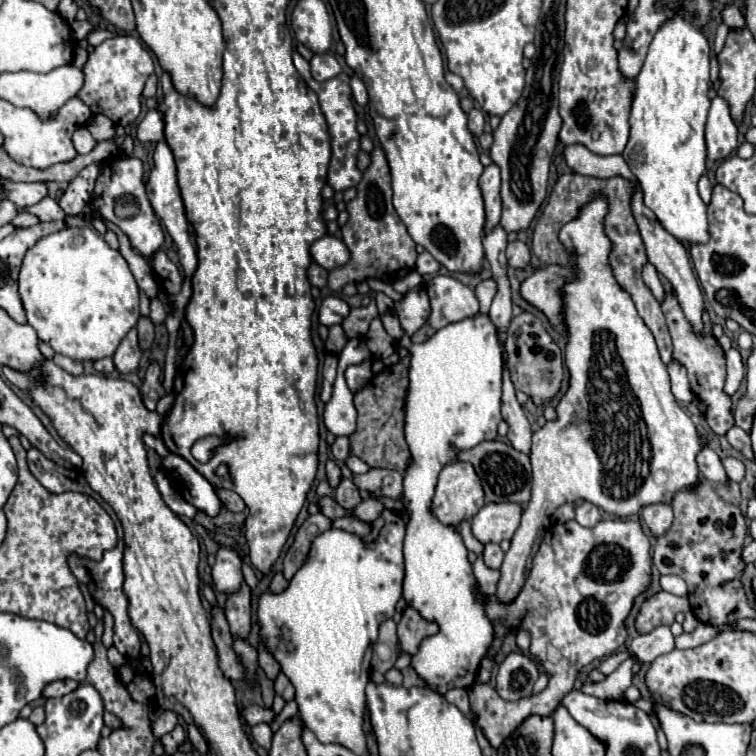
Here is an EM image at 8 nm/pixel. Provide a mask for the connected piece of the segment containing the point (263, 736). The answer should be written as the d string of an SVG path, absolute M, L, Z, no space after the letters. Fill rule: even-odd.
M260 723L260 725L254 725L252 727L252 737L258 745L262 745L264 749L270 749L270 743L272 743L272 729L270 725L266 723Z

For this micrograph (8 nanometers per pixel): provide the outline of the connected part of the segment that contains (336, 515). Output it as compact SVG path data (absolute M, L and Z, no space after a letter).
M322 497L318 503L320 503L322 513L324 513L326 517L330 517L330 519L340 519L340 517L344 517L344 515L354 515L354 511L346 511L344 507L340 507L334 497Z

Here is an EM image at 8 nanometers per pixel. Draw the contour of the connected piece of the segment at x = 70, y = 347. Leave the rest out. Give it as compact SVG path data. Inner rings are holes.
M90 225L66 227L64 231L40 239L32 249L28 249L28 255L24 257L18 285L28 323L36 329L38 337L56 353L74 361L96 361L110 357L124 335L136 327L140 319L140 289L126 259L120 255L120 251L112 249Z

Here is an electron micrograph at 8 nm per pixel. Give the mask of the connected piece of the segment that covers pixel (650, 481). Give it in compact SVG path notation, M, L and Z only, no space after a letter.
M594 195L578 213L576 219L566 223L558 237L570 255L576 255L574 281L562 287L564 299L564 325L566 325L566 349L564 363L570 373L568 391L556 405L556 419L546 421L546 425L532 435L532 469L534 485L532 499L524 507L520 527L512 537L512 545L504 555L500 567L500 583L496 597L500 601L512 601L532 565L534 553L550 527L550 515L564 503L588 501L612 517L632 517L638 515L642 507L660 501L672 501L678 491L690 491L700 483L700 471L696 455L704 447L700 433L692 419L682 411L670 391L670 379L666 365L662 363L654 335L638 315L630 293L614 279L608 255L612 243L604 233L604 217L608 213L608 199Z

